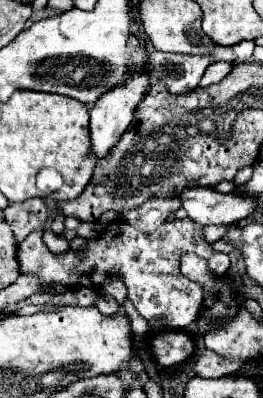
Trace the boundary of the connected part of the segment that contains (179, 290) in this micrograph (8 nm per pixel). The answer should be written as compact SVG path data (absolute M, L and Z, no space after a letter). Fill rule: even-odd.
M191 218L169 220L159 226L155 232L139 232L135 226L127 222L113 222L107 226L105 234L93 240L87 240L87 248L79 252L67 252L65 256L55 256L43 242L43 228L33 230L17 250L17 260L21 264L21 272L35 274L43 284L63 282L69 288L89 286L95 288L109 278L121 278L129 290L129 298L133 300L137 312L147 320L153 332L161 330L183 330L191 322L195 322L203 294L195 282L183 278L179 272L179 260L185 252L193 252L201 258L207 258L213 274L221 276L229 268L229 254L215 252L211 244L205 240L203 228Z

